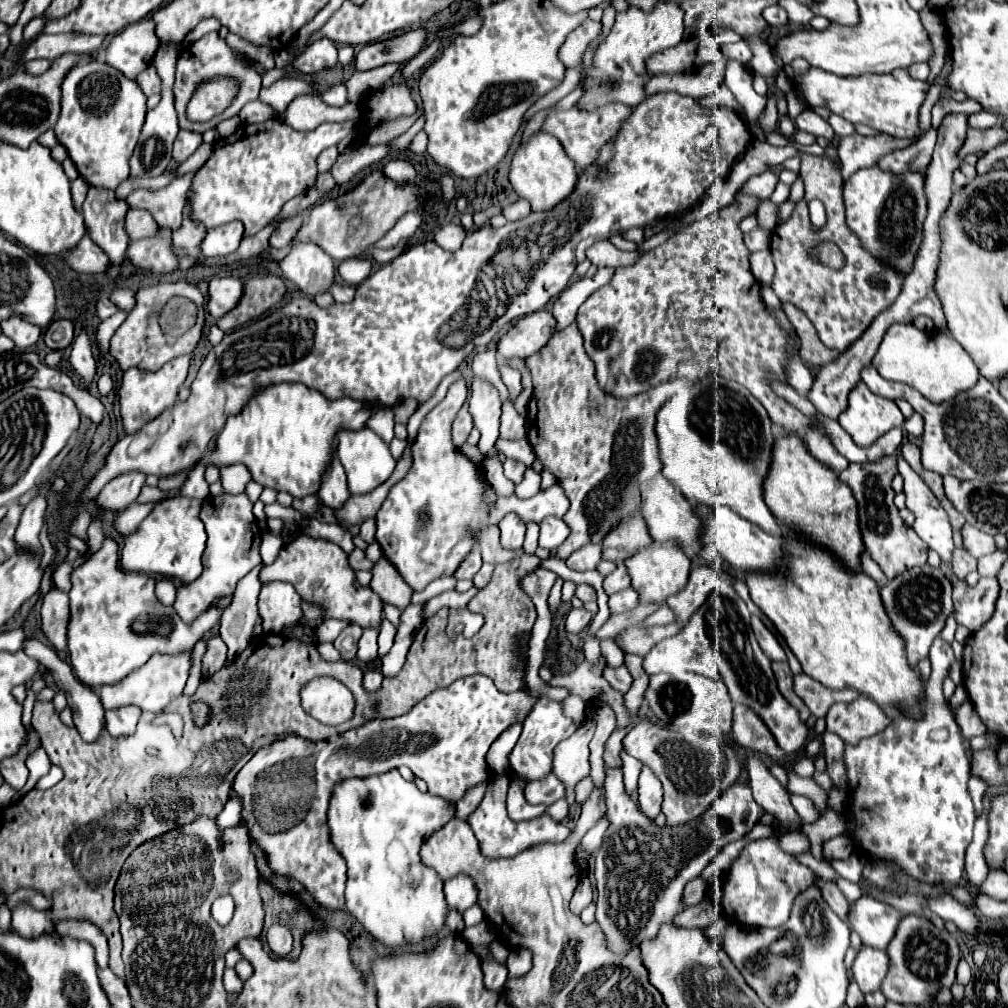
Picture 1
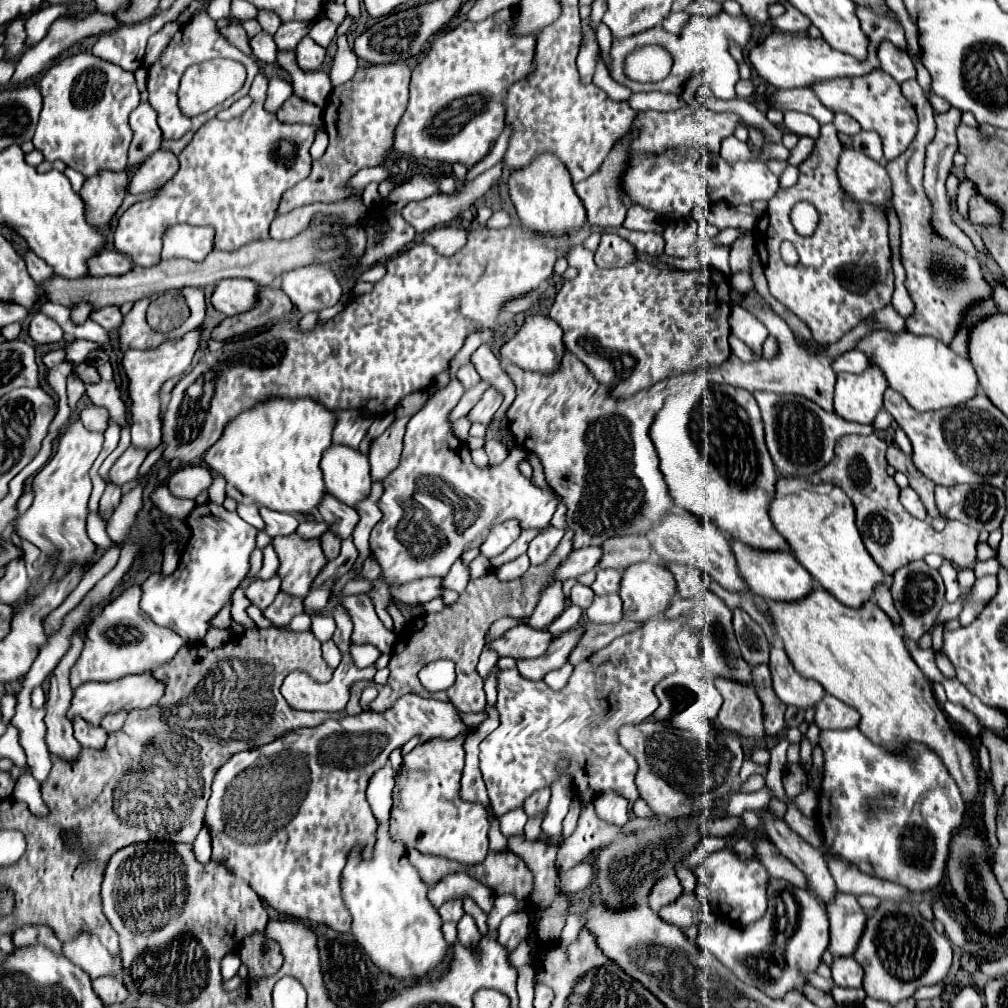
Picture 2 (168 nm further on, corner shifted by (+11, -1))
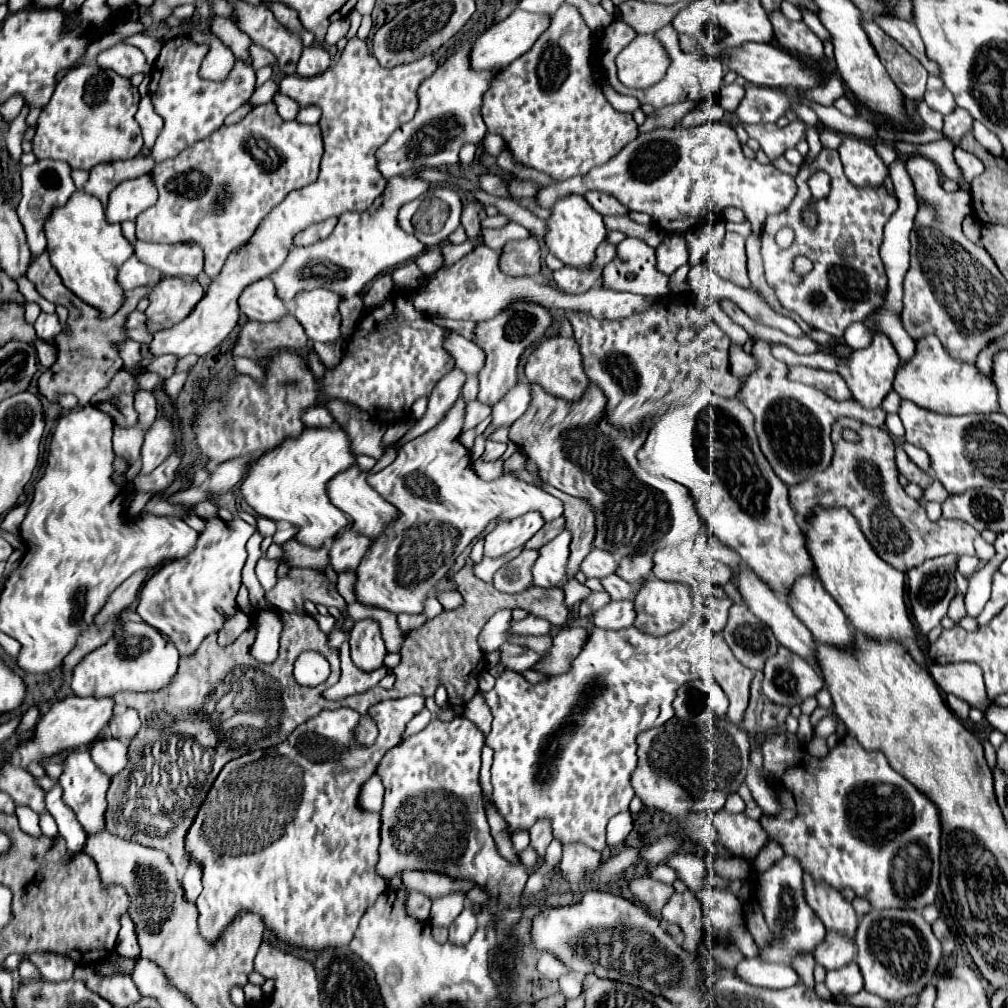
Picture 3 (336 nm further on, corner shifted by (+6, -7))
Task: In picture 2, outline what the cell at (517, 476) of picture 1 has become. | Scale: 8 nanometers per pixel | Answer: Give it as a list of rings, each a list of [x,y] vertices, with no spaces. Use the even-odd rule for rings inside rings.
[[[488,437],[488,439],[486,439],[484,451],[486,451],[488,459],[490,459],[490,465],[500,465],[500,463],[506,459],[506,455],[508,455],[506,447],[504,447],[500,441],[492,439],[492,437]]]

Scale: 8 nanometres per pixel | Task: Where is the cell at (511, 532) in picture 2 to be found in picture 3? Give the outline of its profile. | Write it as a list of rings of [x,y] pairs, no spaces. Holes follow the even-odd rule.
[[[535,511],[525,513],[509,523],[499,523],[485,535],[485,557],[497,559],[513,549],[523,547],[543,527],[543,523],[545,521]]]

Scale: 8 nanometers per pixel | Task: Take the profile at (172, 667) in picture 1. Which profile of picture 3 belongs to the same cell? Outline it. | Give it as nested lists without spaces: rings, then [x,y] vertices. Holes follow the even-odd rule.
[[[69,695],[63,701],[55,703],[39,721],[37,729],[33,731],[33,737],[23,741],[19,745],[19,753],[21,753],[21,765],[27,767],[33,761],[41,761],[43,757],[51,757],[55,753],[61,751],[69,751],[69,749],[79,749],[85,747],[89,743],[93,743],[97,739],[97,735],[103,731],[103,727],[109,725],[113,715],[113,699],[111,697],[77,697],[77,695]]]

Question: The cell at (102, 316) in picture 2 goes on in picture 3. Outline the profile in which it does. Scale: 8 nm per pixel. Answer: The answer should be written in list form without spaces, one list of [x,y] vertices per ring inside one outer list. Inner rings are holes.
[[[139,311],[129,313],[129,317],[125,319],[125,325],[123,325],[123,331],[129,339],[133,339],[137,343],[149,343],[149,339],[153,339],[153,335],[149,335],[147,327],[145,327],[145,313],[139,313]]]

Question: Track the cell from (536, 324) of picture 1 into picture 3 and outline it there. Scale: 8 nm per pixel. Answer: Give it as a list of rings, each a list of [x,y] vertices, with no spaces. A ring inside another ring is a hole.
[[[561,335],[545,339],[545,341],[539,343],[539,347],[527,357],[525,377],[527,377],[531,383],[541,385],[547,393],[551,393],[551,395],[555,395],[555,397],[561,397],[561,399],[565,399],[565,401],[573,401],[573,399],[581,397],[583,391],[585,391],[585,383],[589,383],[589,379],[587,379],[585,373],[583,373],[583,367],[581,367],[581,353],[579,353],[577,341],[575,341],[575,339],[569,339],[569,337],[561,337]]]

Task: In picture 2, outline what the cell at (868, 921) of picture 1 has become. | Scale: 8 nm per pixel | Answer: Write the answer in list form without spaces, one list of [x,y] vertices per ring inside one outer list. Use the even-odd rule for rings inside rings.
[[[840,893],[832,905],[826,907],[830,917],[830,943],[828,951],[834,957],[848,957],[854,953],[858,939],[864,931],[866,913],[854,895]]]

